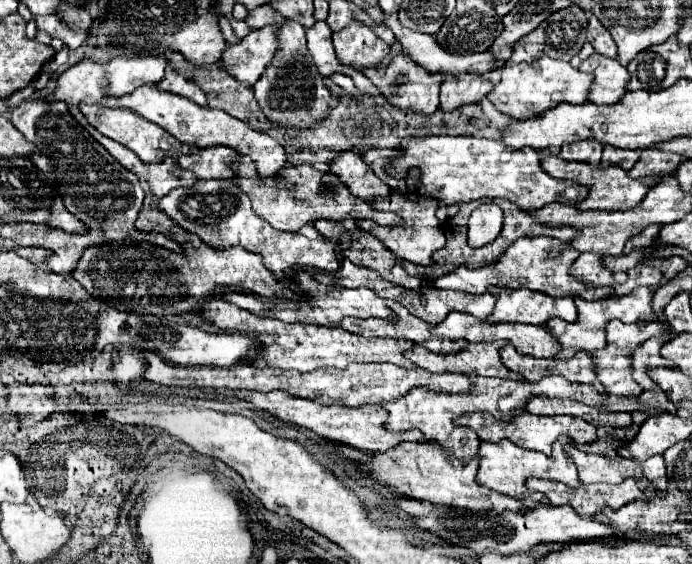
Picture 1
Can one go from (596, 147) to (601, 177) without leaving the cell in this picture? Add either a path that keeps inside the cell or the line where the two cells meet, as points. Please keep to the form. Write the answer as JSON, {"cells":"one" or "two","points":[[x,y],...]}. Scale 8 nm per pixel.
{"cells":"two","points":[[559,155],[560,158],[563,158],[567,161],[587,162],[589,165],[601,165]]}

